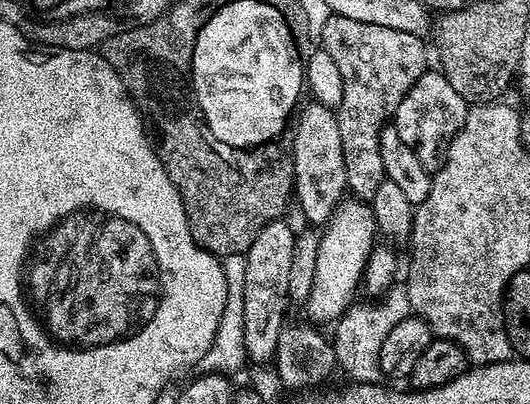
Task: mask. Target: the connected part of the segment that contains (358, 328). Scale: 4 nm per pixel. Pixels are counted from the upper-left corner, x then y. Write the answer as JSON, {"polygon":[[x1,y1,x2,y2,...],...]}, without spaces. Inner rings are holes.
{"polygon":[[403,285,390,287,381,297,382,302,370,306,368,304,352,304,347,311,335,322,332,333,335,363,344,370,353,383,372,383,377,385,382,378,379,368,379,352,388,334,396,326,411,317,411,301,408,300,407,290]]}

